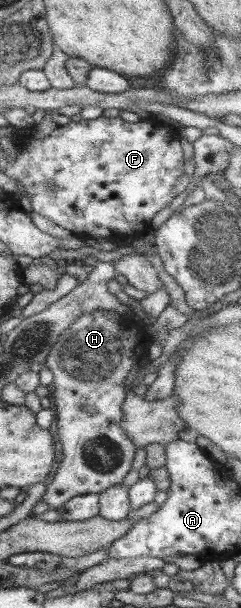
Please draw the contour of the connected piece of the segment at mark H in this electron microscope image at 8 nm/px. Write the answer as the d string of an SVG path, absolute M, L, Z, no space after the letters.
M115 309L96 310L75 319L57 339L44 363L54 376L50 394L55 398L54 417L57 421L59 443L64 454L57 468L57 474L41 498L41 504L45 504L49 509L56 510L76 495L99 495L101 491L122 483L125 475L132 469L136 448L121 427L122 407L127 397L127 384L134 372L145 363L145 355L153 345L153 338L146 332L147 325L135 327L137 319L127 321L120 317L119 320L109 320L109 312L115 313Z

